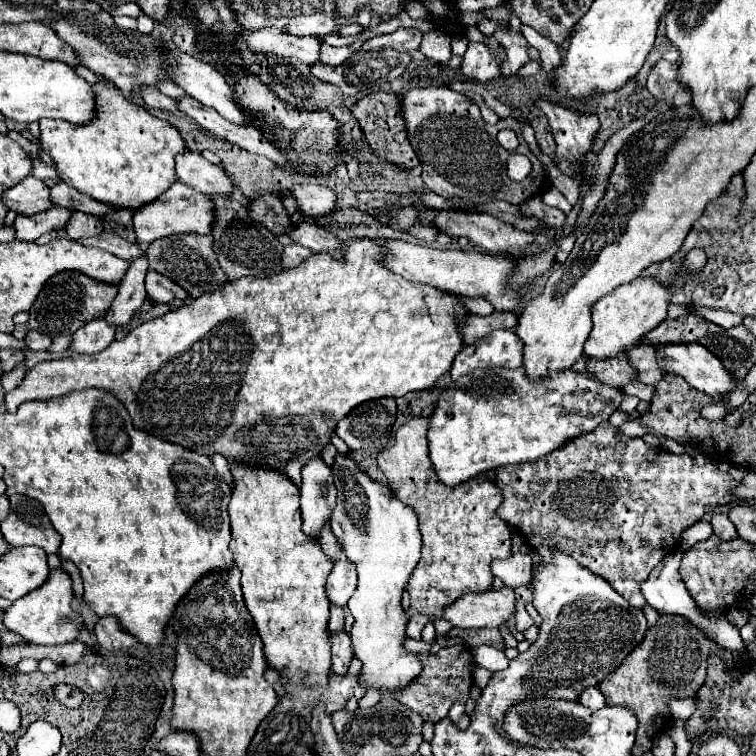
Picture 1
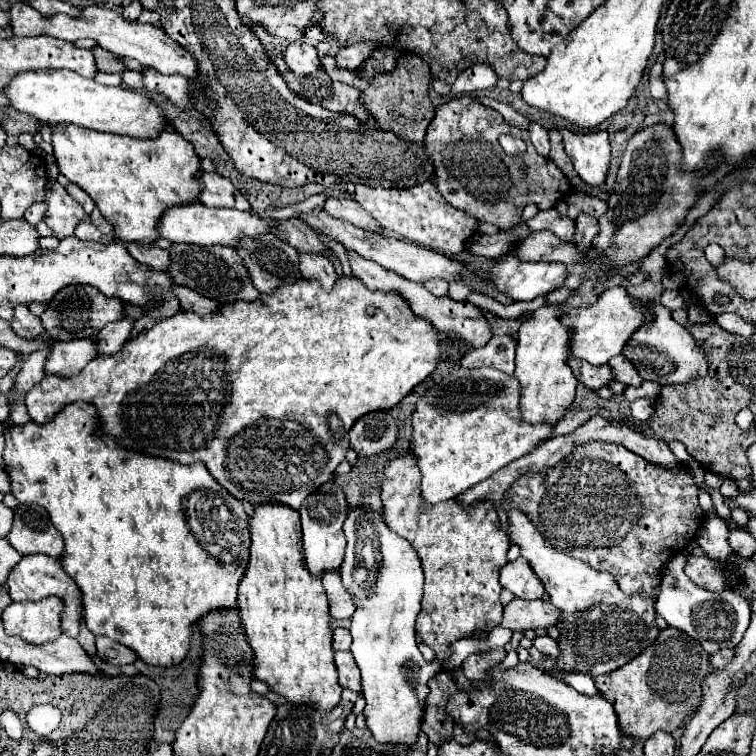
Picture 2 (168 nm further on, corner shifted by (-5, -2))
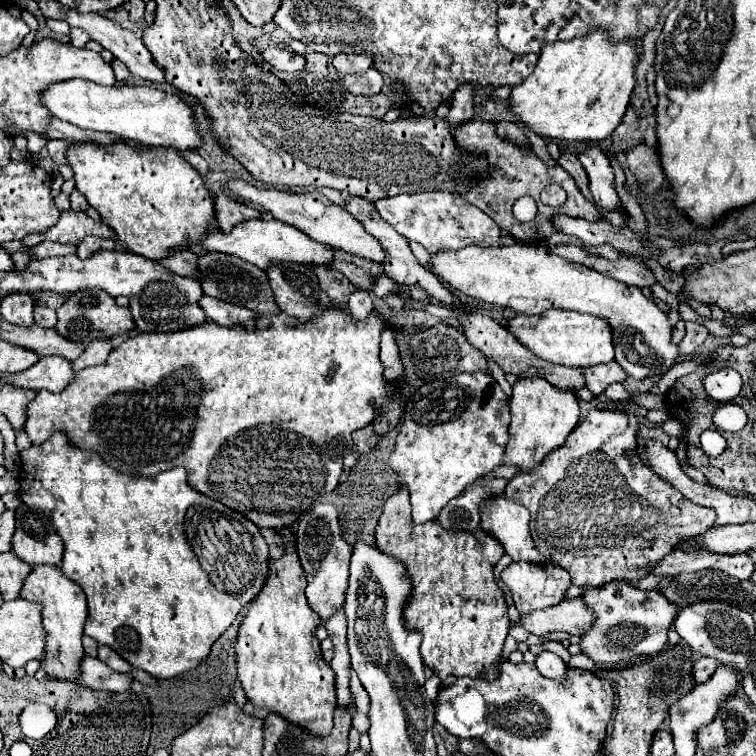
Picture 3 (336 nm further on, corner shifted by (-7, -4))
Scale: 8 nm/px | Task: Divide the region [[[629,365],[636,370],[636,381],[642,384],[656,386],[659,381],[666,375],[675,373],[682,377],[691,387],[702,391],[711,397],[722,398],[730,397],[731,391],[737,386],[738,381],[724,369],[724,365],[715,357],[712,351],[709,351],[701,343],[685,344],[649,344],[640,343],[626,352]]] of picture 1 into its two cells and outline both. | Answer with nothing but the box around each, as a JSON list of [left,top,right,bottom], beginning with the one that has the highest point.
[[626,343,666,386],[654,343,738,398]]

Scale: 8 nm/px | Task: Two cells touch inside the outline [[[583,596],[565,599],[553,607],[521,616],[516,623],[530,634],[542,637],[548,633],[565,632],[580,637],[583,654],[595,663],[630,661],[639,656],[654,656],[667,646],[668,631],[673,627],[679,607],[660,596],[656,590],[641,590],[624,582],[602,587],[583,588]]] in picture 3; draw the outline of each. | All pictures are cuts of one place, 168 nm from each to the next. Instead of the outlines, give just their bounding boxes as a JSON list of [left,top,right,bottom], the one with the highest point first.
[[579,582,679,664],[516,596,596,637]]

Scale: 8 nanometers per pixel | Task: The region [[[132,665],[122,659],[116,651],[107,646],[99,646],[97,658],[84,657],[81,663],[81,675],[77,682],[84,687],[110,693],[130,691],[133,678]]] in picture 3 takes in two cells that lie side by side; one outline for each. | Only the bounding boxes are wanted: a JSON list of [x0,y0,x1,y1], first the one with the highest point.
[[97,646,133,673],[77,656,134,694]]

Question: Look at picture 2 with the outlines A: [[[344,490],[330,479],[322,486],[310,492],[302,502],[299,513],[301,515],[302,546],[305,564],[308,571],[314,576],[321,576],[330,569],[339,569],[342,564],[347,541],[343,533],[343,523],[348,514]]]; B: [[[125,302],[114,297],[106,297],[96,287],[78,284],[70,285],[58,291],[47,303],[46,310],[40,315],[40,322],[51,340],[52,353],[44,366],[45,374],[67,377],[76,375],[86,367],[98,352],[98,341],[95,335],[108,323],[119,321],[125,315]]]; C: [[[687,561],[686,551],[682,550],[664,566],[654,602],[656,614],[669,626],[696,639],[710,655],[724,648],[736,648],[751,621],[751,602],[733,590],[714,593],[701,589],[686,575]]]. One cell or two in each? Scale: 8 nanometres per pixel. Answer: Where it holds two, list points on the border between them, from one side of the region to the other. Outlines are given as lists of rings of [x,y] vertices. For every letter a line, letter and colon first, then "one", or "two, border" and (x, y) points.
A: one
B: two, border (94, 336), (71, 338), (52, 343)
C: one

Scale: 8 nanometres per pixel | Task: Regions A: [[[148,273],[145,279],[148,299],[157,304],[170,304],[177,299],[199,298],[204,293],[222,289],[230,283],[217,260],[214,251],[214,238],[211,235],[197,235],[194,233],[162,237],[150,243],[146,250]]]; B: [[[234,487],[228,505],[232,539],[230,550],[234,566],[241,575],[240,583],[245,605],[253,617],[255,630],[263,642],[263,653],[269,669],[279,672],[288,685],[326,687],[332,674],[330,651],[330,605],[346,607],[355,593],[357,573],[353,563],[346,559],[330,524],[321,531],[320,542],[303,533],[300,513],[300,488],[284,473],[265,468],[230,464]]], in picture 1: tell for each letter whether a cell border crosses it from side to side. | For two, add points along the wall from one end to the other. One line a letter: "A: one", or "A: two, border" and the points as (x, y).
A: two, border (148, 271), (154, 270), (168, 276), (190, 297)
B: two, border (320, 543), (324, 554), (332, 563), (324, 584), (324, 593), (330, 604)

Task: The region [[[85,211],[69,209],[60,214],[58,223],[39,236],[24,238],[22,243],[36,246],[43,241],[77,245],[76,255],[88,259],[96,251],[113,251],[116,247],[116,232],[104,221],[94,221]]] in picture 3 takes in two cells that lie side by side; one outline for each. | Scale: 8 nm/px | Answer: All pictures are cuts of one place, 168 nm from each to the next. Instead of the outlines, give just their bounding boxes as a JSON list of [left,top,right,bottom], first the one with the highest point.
[[22,209,117,246],[76,236,116,259]]

